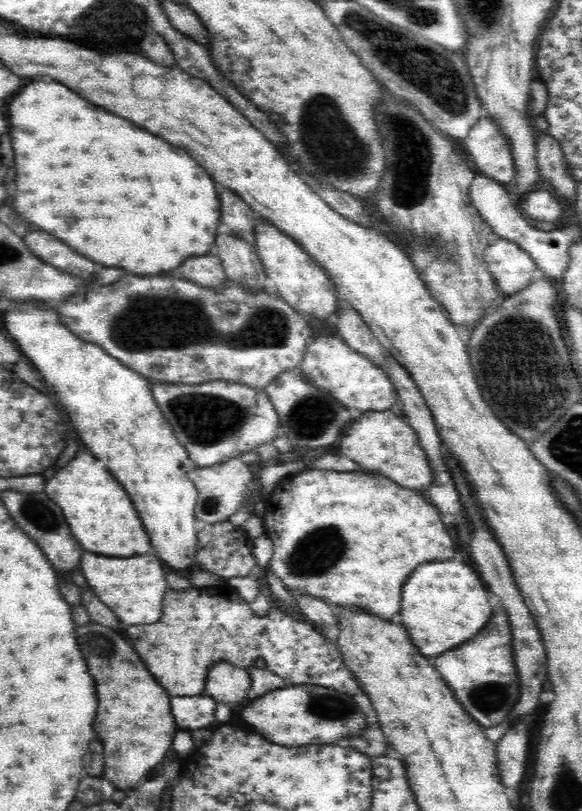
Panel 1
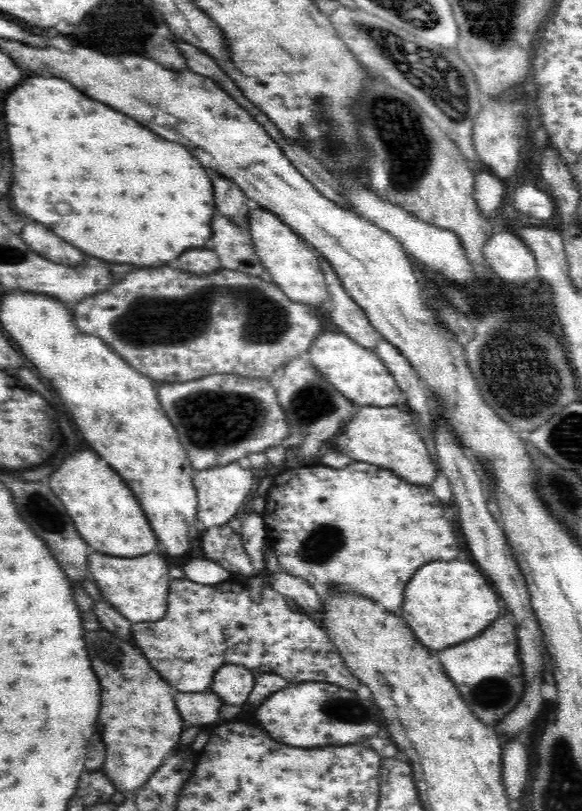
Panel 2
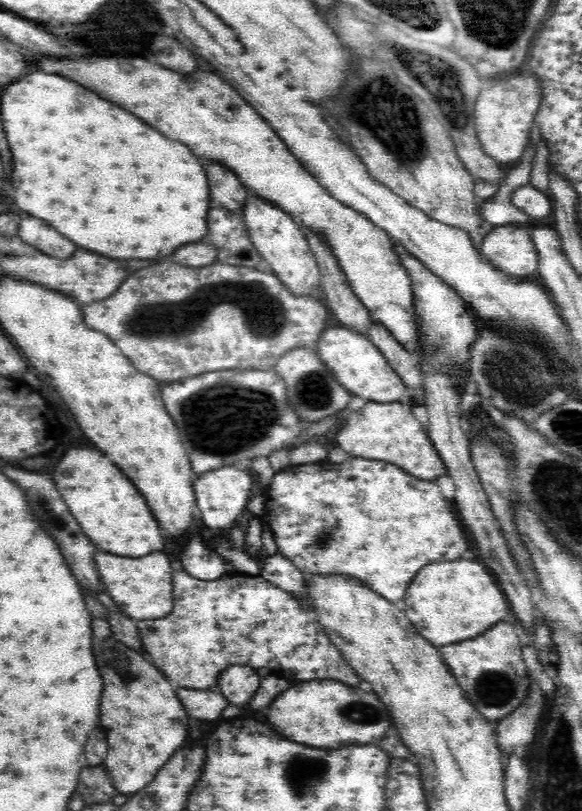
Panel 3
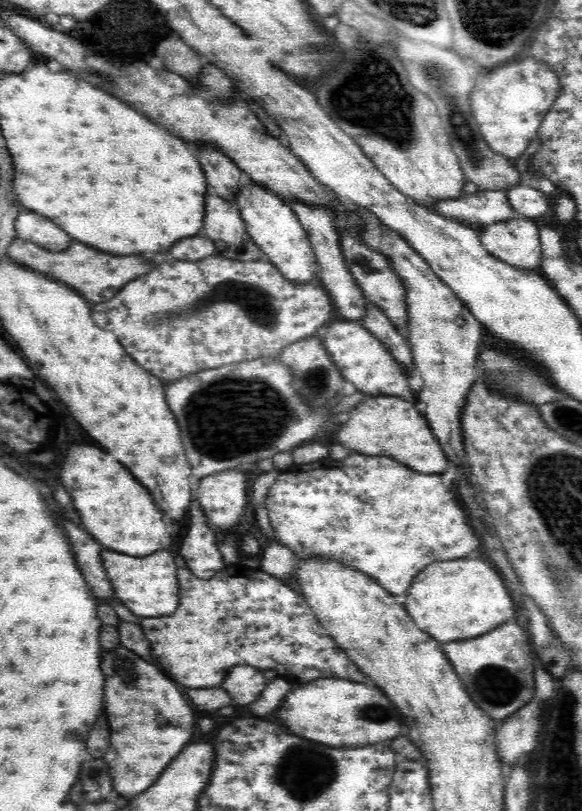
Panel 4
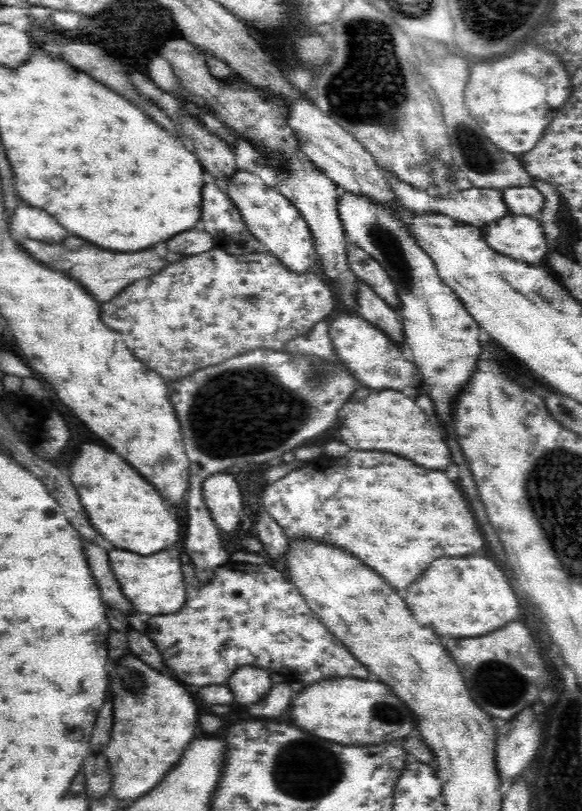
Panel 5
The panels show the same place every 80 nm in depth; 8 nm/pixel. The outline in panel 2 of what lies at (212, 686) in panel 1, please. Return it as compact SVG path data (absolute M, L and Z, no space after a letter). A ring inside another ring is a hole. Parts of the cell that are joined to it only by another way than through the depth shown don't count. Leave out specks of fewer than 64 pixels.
M224 665L217 670L216 676L214 676L212 682L212 688L209 690L218 695L222 702L225 704L232 704L242 706L242 704L248 704L249 694L254 688L255 675L249 668L240 665Z

